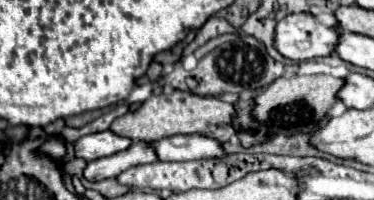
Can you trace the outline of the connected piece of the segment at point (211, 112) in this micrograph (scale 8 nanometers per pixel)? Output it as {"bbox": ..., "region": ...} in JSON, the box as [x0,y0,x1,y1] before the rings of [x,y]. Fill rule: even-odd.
{"bbox":[109,90,235,142],"region":[[[175,90],[173,94],[151,94],[135,112],[127,112],[113,120],[109,130],[117,136],[131,138],[133,142],[149,142],[159,140],[175,134],[203,134],[209,138],[215,138],[219,142],[227,142],[235,136],[235,130],[231,126],[233,118],[233,104],[221,102],[217,98],[205,98],[191,92]]]}

